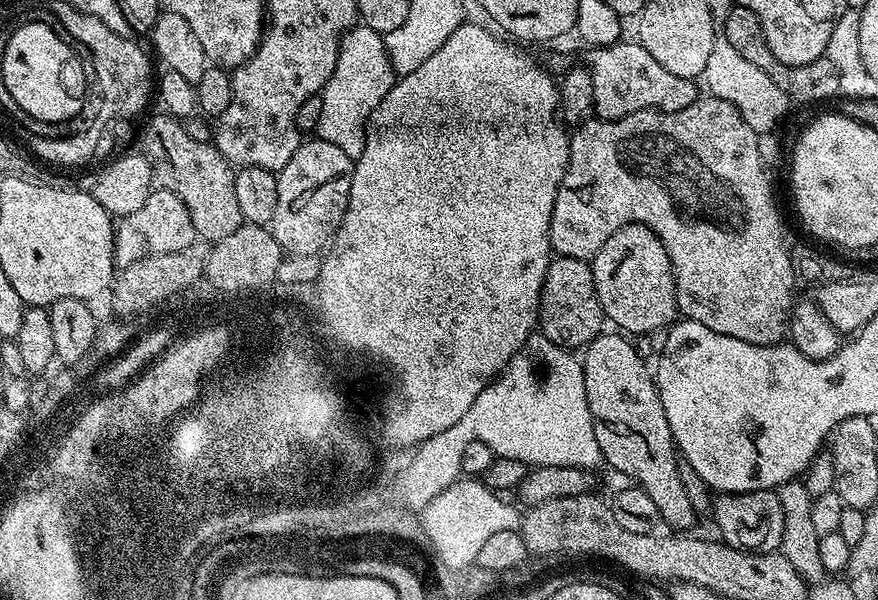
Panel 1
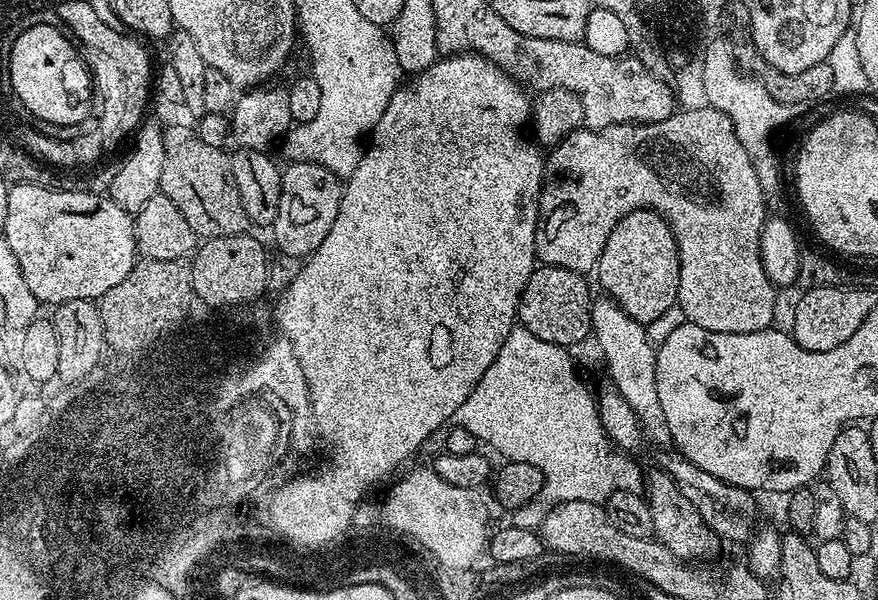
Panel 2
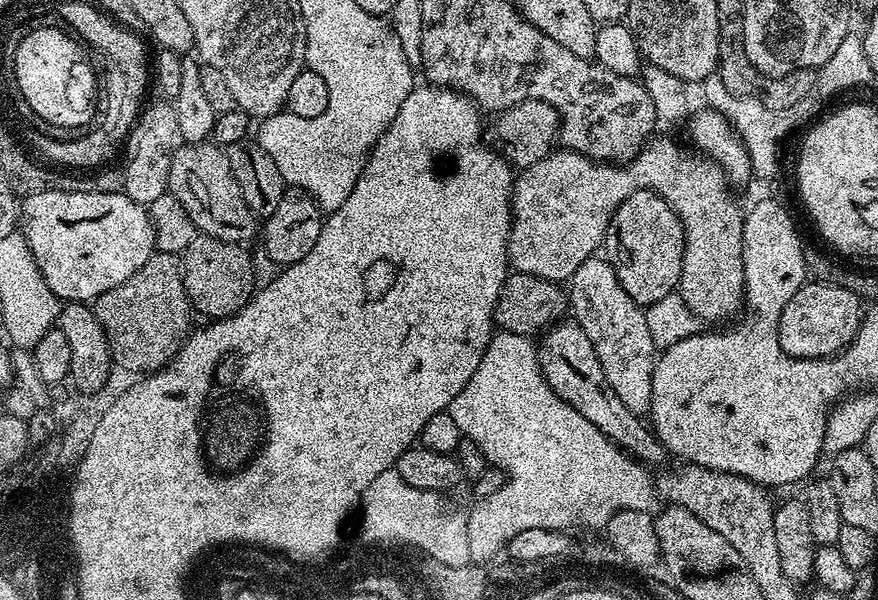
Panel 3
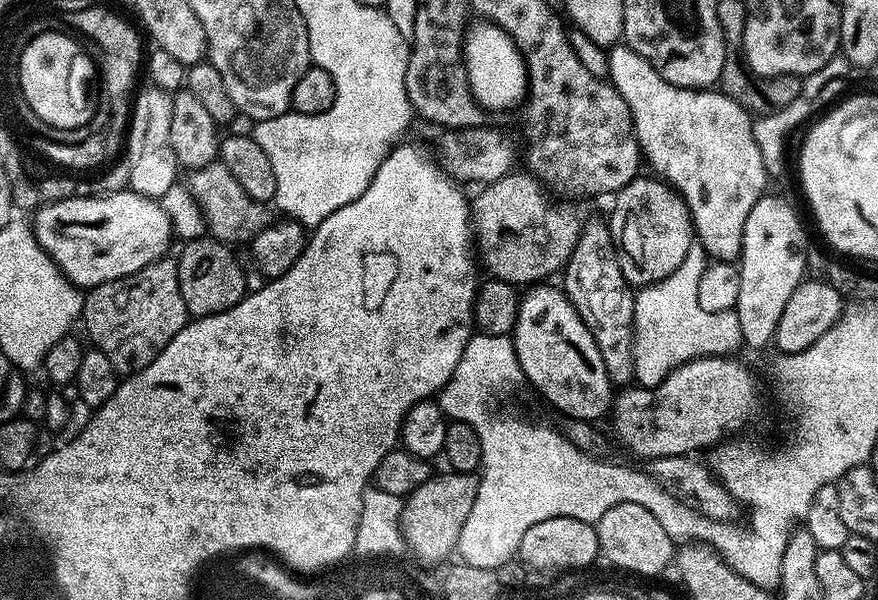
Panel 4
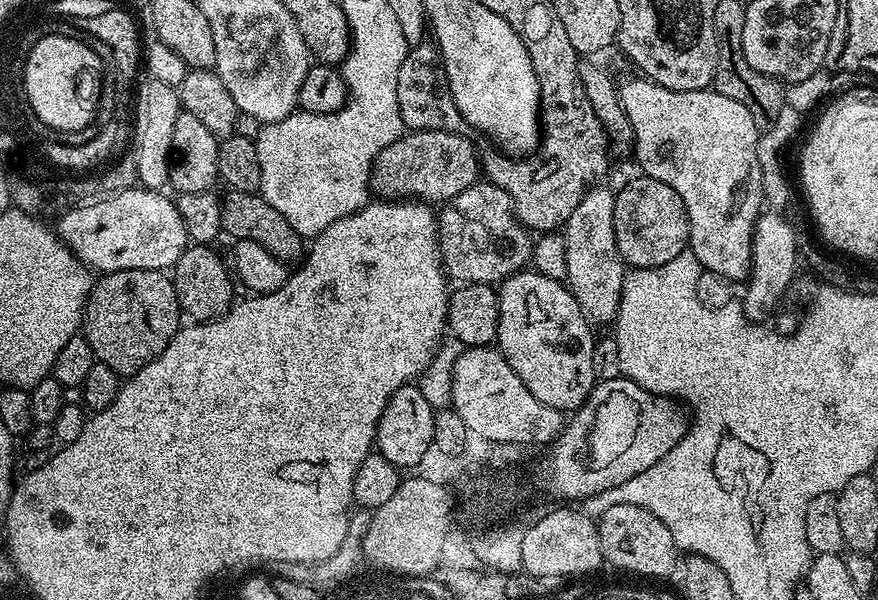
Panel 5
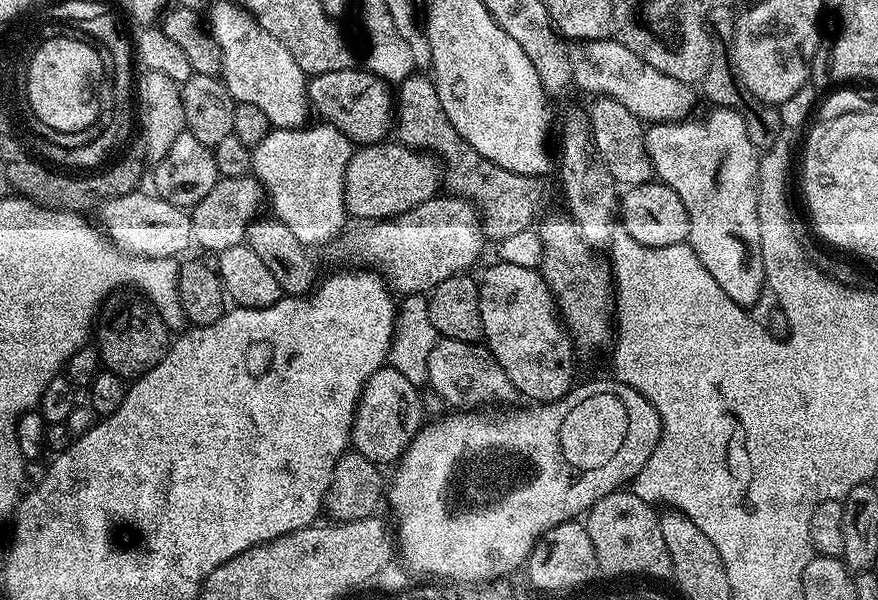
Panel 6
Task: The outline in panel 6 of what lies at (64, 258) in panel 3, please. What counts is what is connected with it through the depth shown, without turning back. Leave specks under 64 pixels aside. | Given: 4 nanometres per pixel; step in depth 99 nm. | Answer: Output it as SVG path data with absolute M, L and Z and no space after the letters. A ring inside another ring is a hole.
M144 192L134 193L128 199L116 200L111 203L109 200L100 205L98 209L98 224L106 233L109 240L124 252L131 256L144 256L145 258L177 258L183 257L188 247L193 247L192 238L192 213L189 209L179 208L170 202L166 202L158 195L148 195Z

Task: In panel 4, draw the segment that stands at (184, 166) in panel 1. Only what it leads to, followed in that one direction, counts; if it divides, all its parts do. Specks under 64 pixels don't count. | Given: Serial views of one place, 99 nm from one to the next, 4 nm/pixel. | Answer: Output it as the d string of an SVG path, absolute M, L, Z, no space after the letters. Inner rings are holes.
M213 162L201 168L193 168L187 176L188 193L198 202L212 239L220 240L229 246L247 245L258 233L273 223L274 216L268 213L269 205L259 204L257 200L250 198L250 194L246 194L242 186L238 186L234 174L230 174L230 170L226 170L224 164Z

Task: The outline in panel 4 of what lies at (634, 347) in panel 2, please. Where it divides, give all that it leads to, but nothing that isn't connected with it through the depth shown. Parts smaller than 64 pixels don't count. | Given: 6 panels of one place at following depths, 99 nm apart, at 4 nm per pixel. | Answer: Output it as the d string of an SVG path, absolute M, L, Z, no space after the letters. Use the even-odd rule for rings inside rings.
M587 221L581 227L579 240L562 270L563 276L562 290L578 310L579 316L586 322L590 334L594 335L594 342L598 343L602 360L606 363L608 376L618 386L631 383L636 372L636 364L634 360L632 362L630 352L632 342L636 340L635 293L632 286L626 283L621 267L618 266L612 233L605 221L590 223Z

